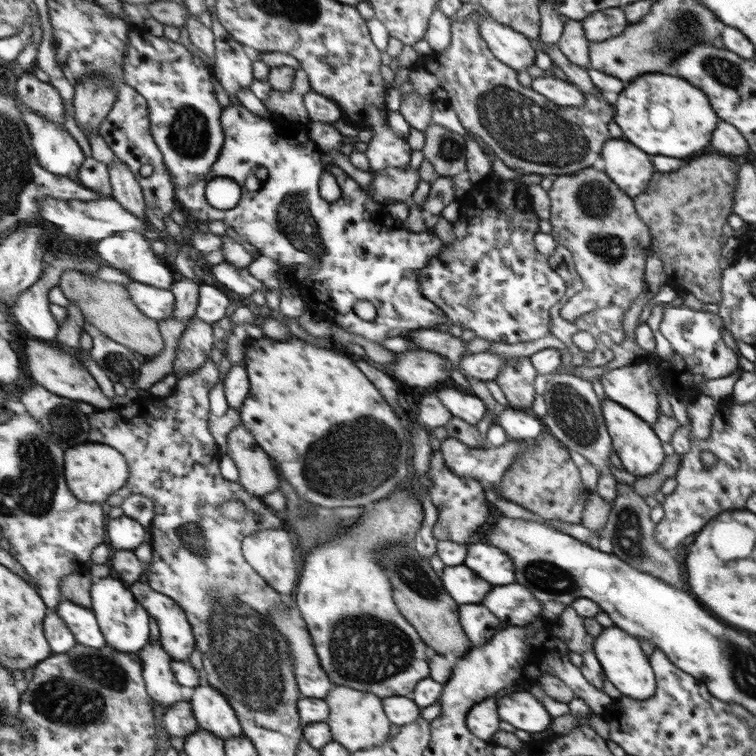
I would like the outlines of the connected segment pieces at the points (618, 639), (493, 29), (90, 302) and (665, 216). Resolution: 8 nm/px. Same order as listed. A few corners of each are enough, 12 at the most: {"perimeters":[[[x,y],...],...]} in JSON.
{"perimeters":[[[619,627],[592,647],[622,696],[645,701],[656,678],[640,642]],[[483,10],[481,34],[500,62],[514,70],[534,64],[532,40]],[[81,271],[60,287],[97,332],[142,357],[166,350],[160,321],[127,285]],[[698,156],[634,198],[680,296],[724,300],[739,167]]]}

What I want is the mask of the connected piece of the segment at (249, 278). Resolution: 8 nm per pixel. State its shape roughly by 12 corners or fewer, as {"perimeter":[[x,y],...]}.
{"perimeter":[[226,260],[207,266],[217,280],[244,297],[268,288],[249,268]]}

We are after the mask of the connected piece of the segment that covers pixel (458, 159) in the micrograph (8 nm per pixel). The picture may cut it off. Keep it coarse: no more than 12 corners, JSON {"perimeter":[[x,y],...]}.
{"perimeter":[[436,123],[421,151],[437,176],[467,170],[467,136]]}

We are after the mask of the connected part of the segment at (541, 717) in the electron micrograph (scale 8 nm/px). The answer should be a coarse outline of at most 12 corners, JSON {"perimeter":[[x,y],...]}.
{"perimeter":[[529,691],[497,698],[499,714],[534,734],[551,726],[548,710]]}

